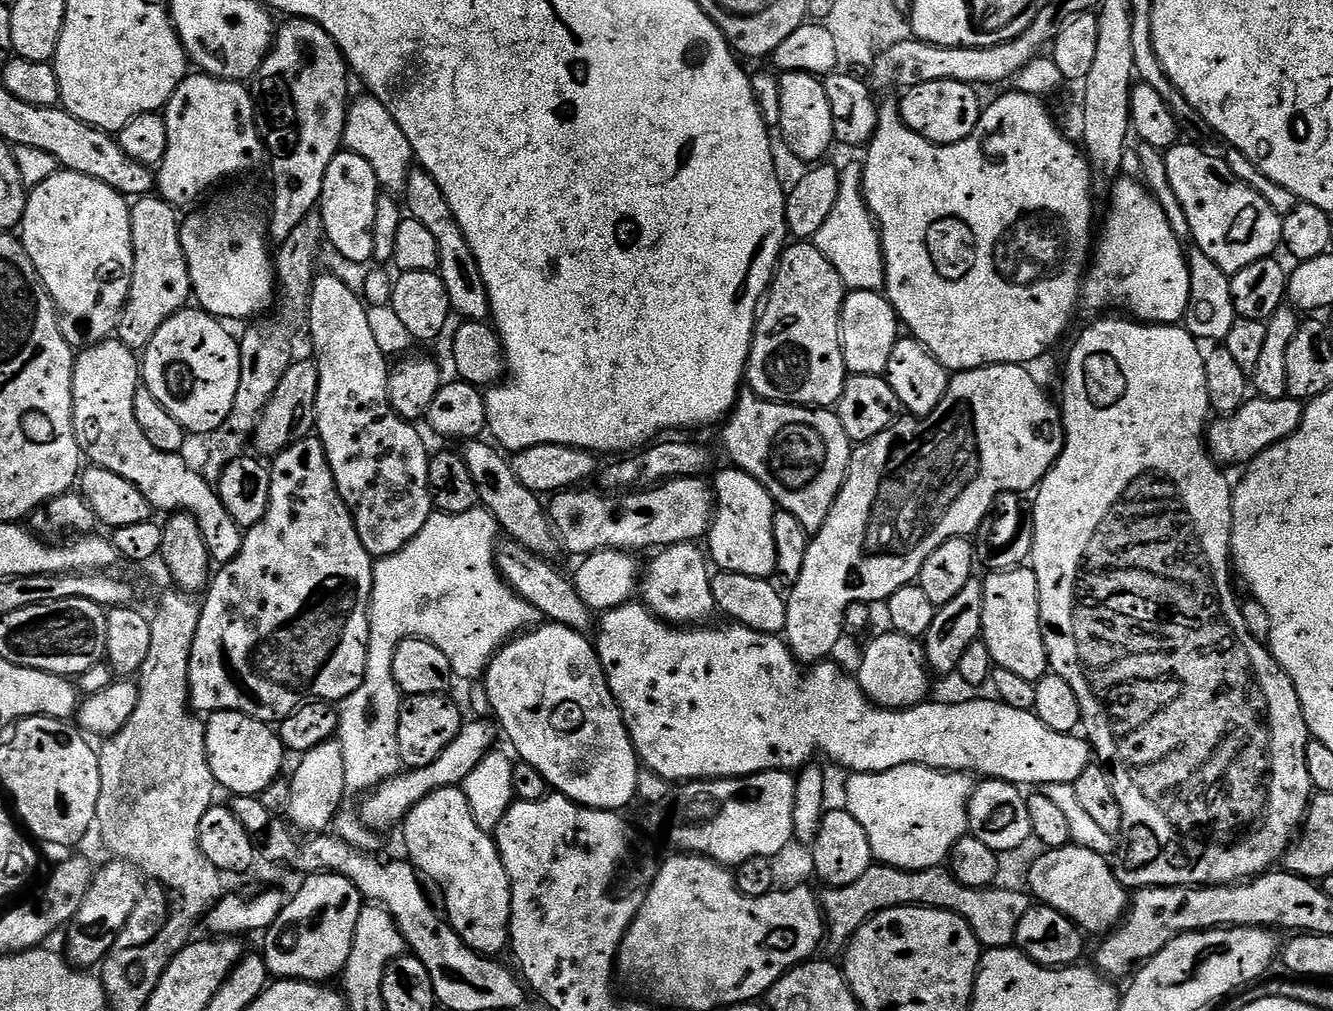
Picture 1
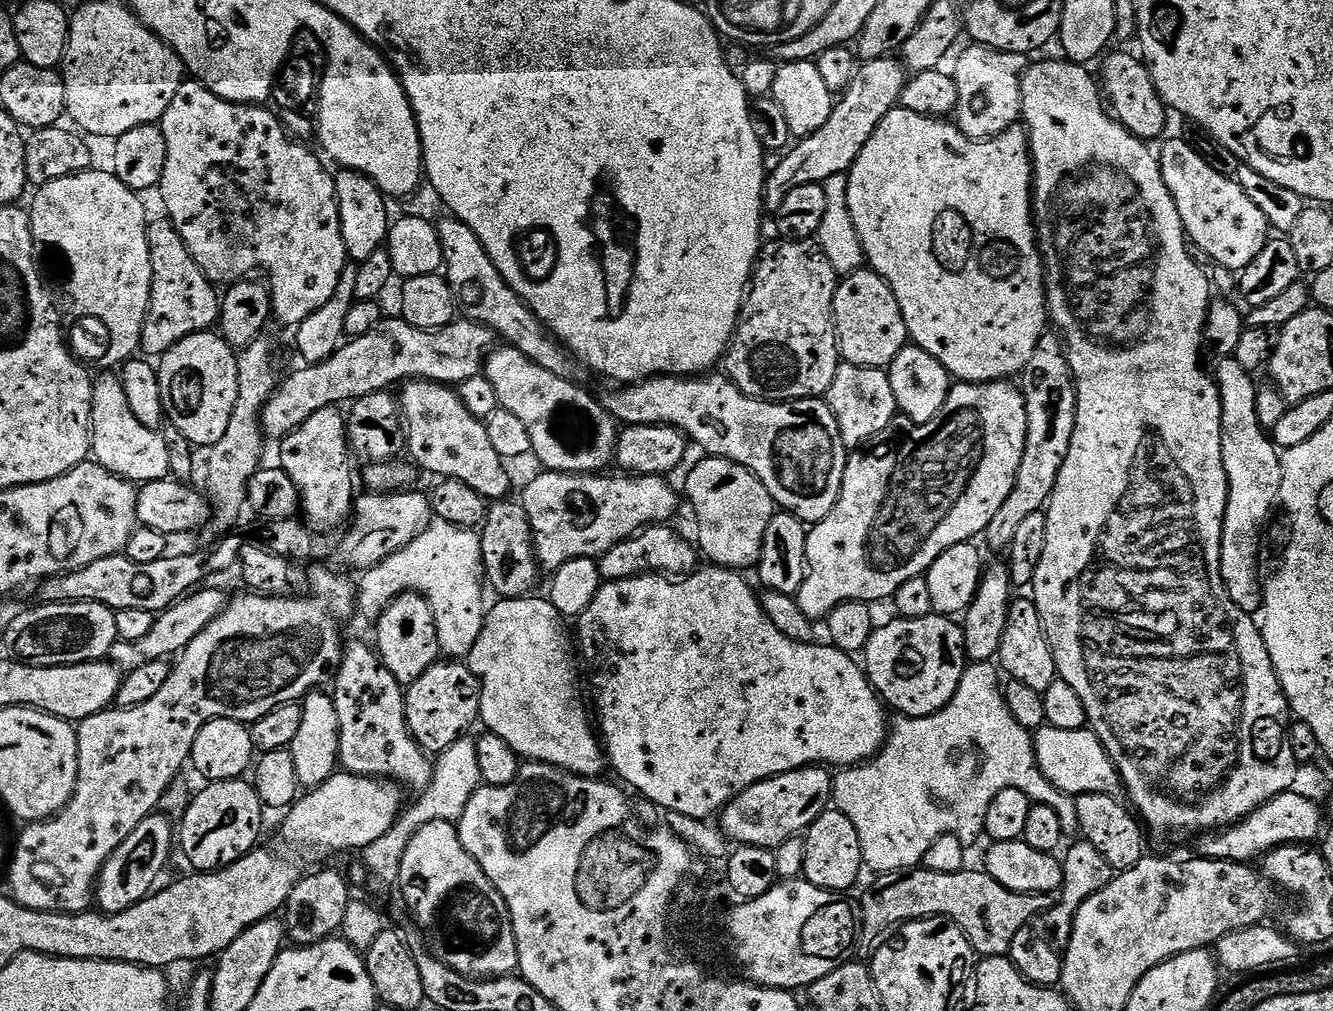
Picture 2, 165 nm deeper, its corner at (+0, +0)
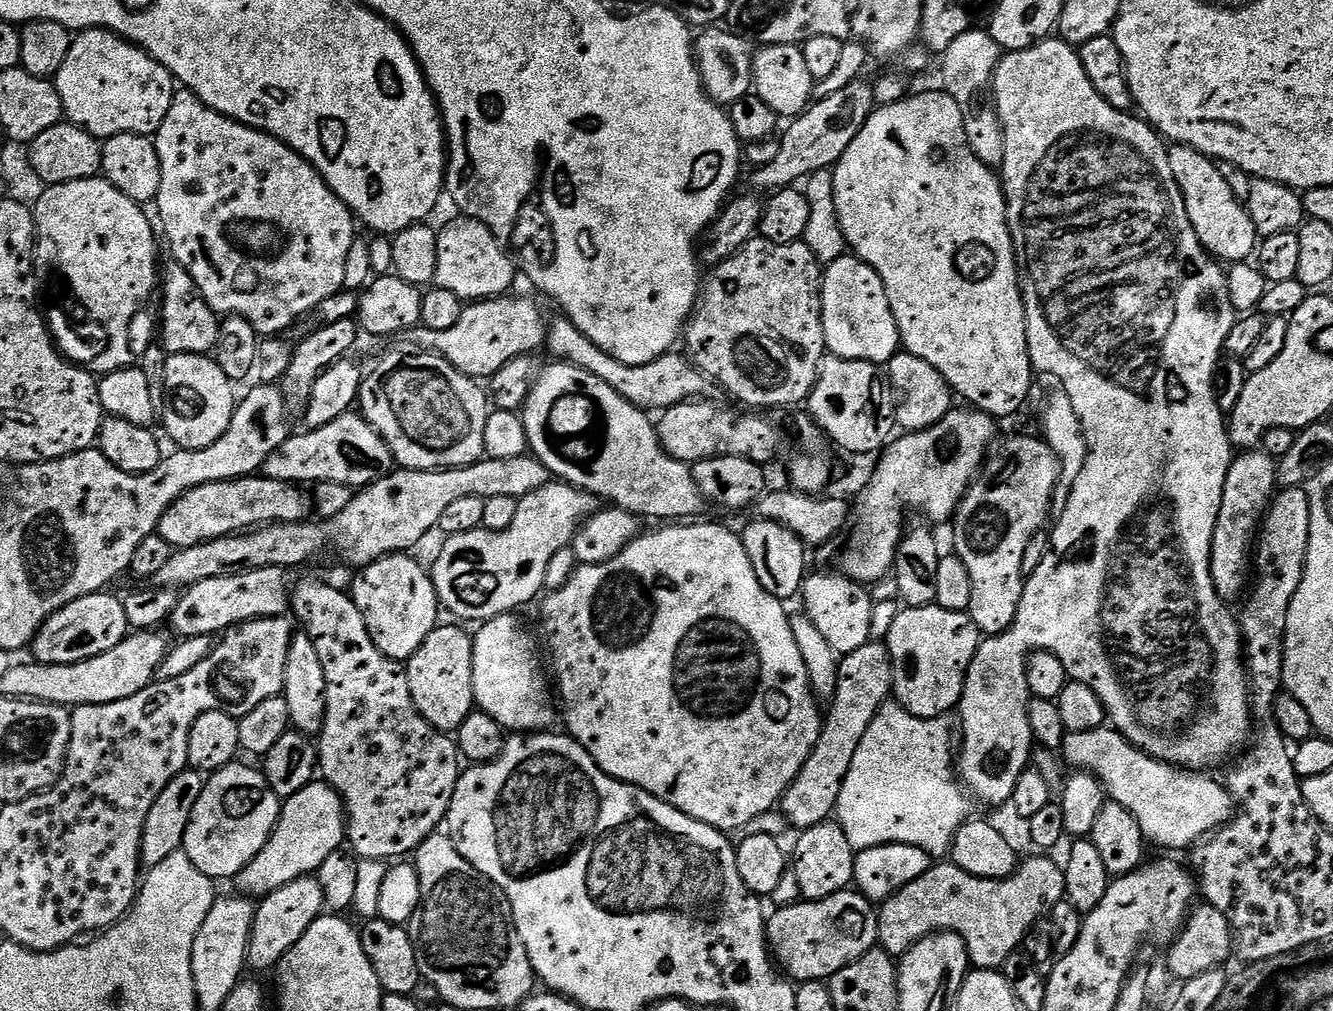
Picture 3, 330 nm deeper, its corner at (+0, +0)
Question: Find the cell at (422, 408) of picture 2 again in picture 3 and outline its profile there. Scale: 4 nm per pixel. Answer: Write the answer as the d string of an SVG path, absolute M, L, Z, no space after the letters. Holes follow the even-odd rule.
M403 346L404 348L392 348L372 369L367 369L366 375L360 382L360 395L358 397L358 411L361 416L366 418L366 422L370 422L370 426L374 426L374 430L378 430L378 434L382 434L382 438L386 442L386 446L390 446L392 451L392 459L400 468L413 468L414 470L430 470L436 471L437 468L461 468L462 466L470 466L474 462L485 459L484 443L486 442L486 422L490 415L490 396L483 387L480 388L473 377L462 374L454 366L450 366L450 362L446 362L446 358L437 356L435 352L425 352L417 350L412 346Z

